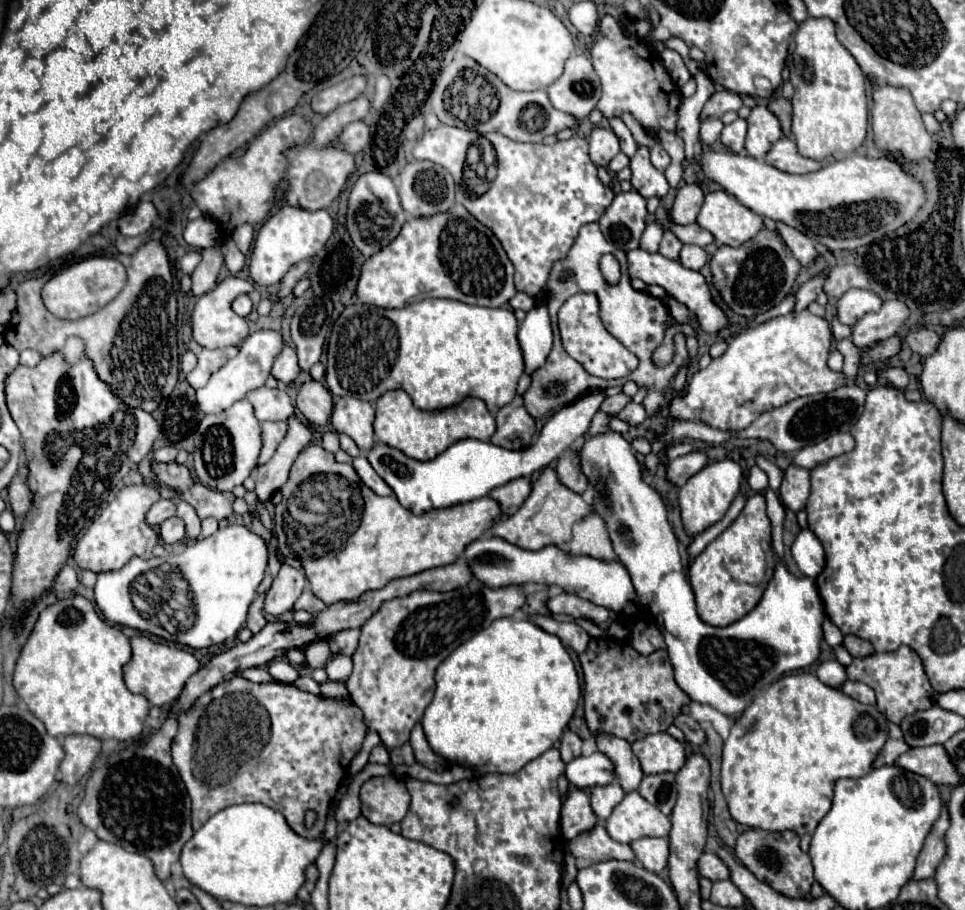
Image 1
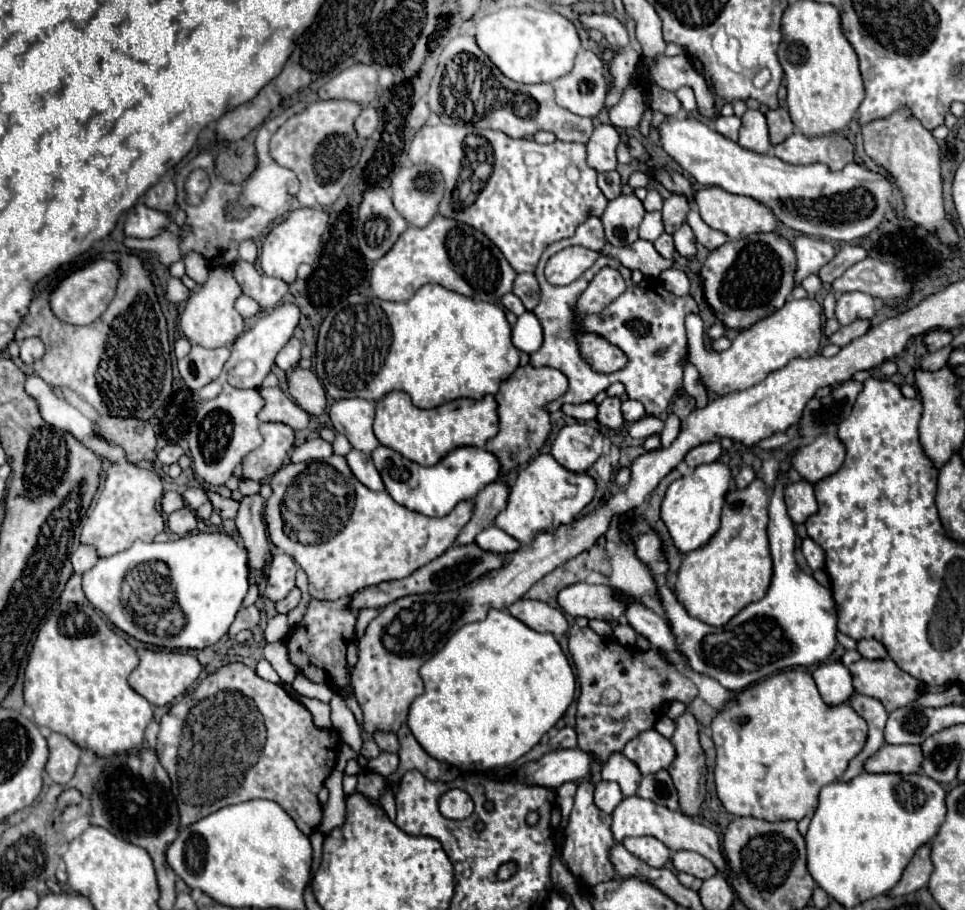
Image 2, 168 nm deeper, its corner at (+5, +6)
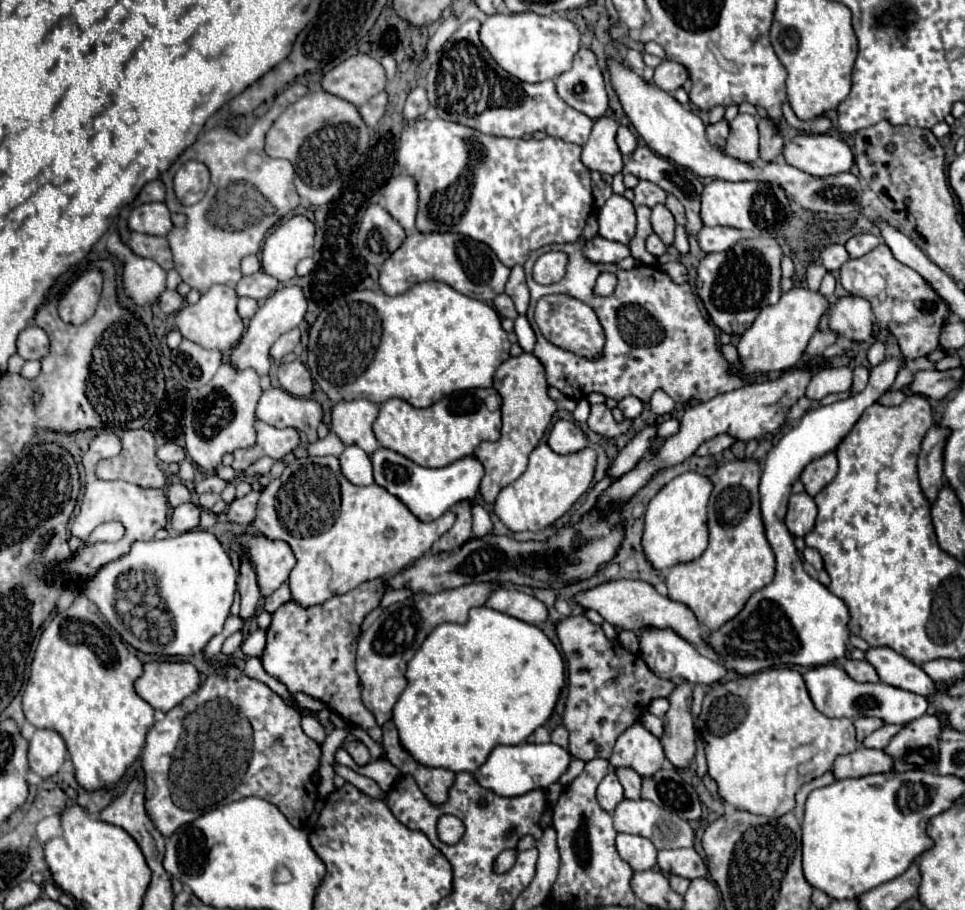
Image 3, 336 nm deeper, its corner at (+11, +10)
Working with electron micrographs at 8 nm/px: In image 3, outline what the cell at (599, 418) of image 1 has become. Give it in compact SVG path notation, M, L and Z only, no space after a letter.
M557 420L549 432L547 438L549 446L557 454L569 454L585 448L589 444L587 436L581 432L581 428L575 422L569 420Z

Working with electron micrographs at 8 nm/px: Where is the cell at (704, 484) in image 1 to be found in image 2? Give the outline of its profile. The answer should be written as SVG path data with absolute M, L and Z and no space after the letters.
M717 460L711 464L701 464L691 474L671 482L661 504L661 518L667 524L679 552L691 552L699 548L703 546L703 542L707 542L707 538L711 538L711 534L715 534L715 530L719 528L719 516L725 496L731 488L731 480L733 476L729 466Z

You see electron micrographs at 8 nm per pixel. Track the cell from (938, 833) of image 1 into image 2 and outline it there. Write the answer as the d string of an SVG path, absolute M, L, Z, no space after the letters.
M923 844L915 852L915 856L907 864L907 868L903 870L903 876L901 876L899 884L889 894L909 894L909 892L915 892L915 890L927 886L929 876L933 872L933 862L931 862L929 854L931 854L929 844Z

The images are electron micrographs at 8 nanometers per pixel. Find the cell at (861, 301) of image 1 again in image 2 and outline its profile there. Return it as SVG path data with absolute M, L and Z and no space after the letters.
M843 292L837 298L835 306L835 316L841 326L851 324L857 318L867 318L871 320L875 316L875 298L863 292Z

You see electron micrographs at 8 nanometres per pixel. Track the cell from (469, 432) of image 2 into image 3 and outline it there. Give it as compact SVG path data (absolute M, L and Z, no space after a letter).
M473 388L451 394L429 408L415 408L405 400L391 398L379 406L373 430L383 448L393 450L419 466L441 468L471 456L483 440L495 442L499 438L501 396L493 388Z

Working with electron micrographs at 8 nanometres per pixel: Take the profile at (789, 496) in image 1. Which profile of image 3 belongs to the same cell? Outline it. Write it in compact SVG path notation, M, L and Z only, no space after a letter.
M805 492L793 494L789 500L789 510L787 510L787 518L785 518L789 532L793 536L805 538L813 530L815 518L817 518L815 500Z

